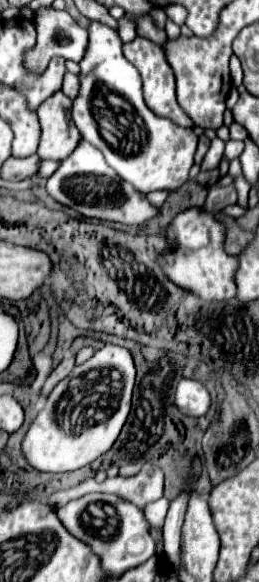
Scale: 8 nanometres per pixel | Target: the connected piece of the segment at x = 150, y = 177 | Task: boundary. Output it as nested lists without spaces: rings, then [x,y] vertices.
[[[93,21],[89,27],[89,45],[81,65],[81,91],[73,101],[71,117],[83,139],[95,145],[117,171],[121,179],[143,193],[167,189],[175,191],[189,179],[197,135],[193,129],[179,127],[171,119],[155,115],[143,101],[139,73],[125,59],[117,31]]]

